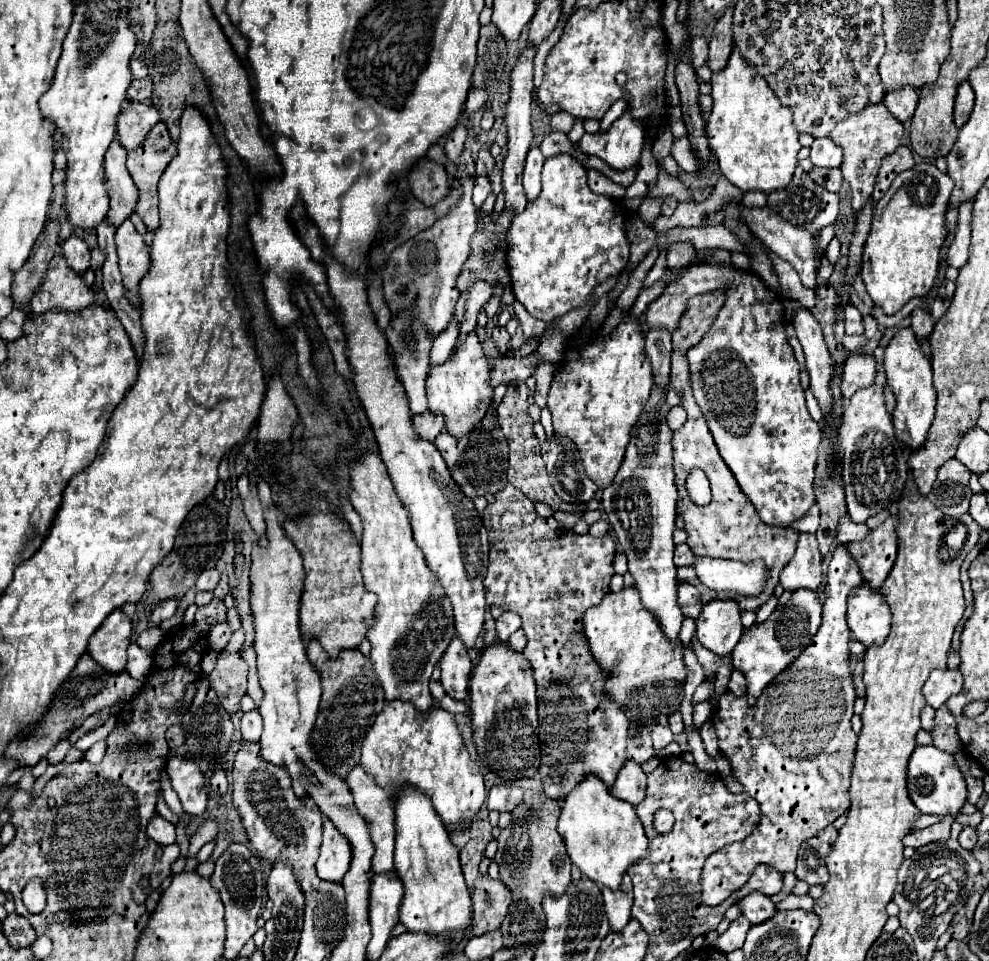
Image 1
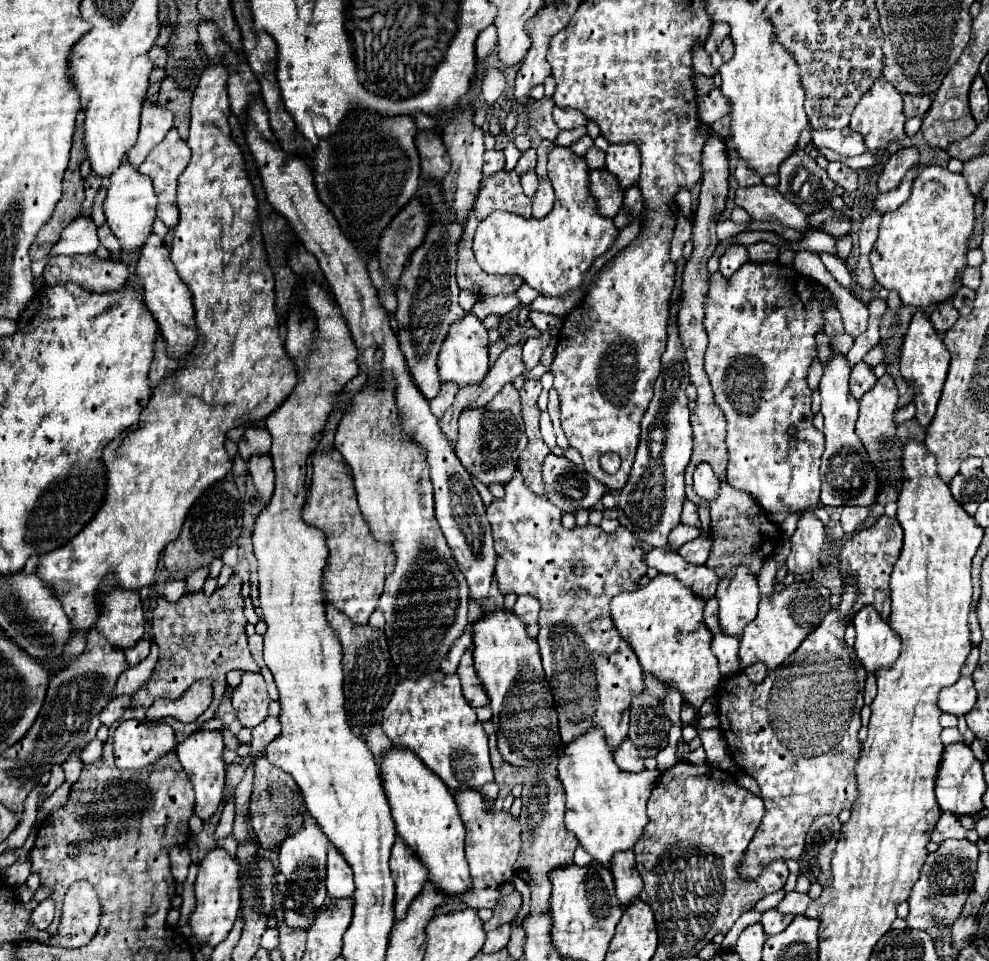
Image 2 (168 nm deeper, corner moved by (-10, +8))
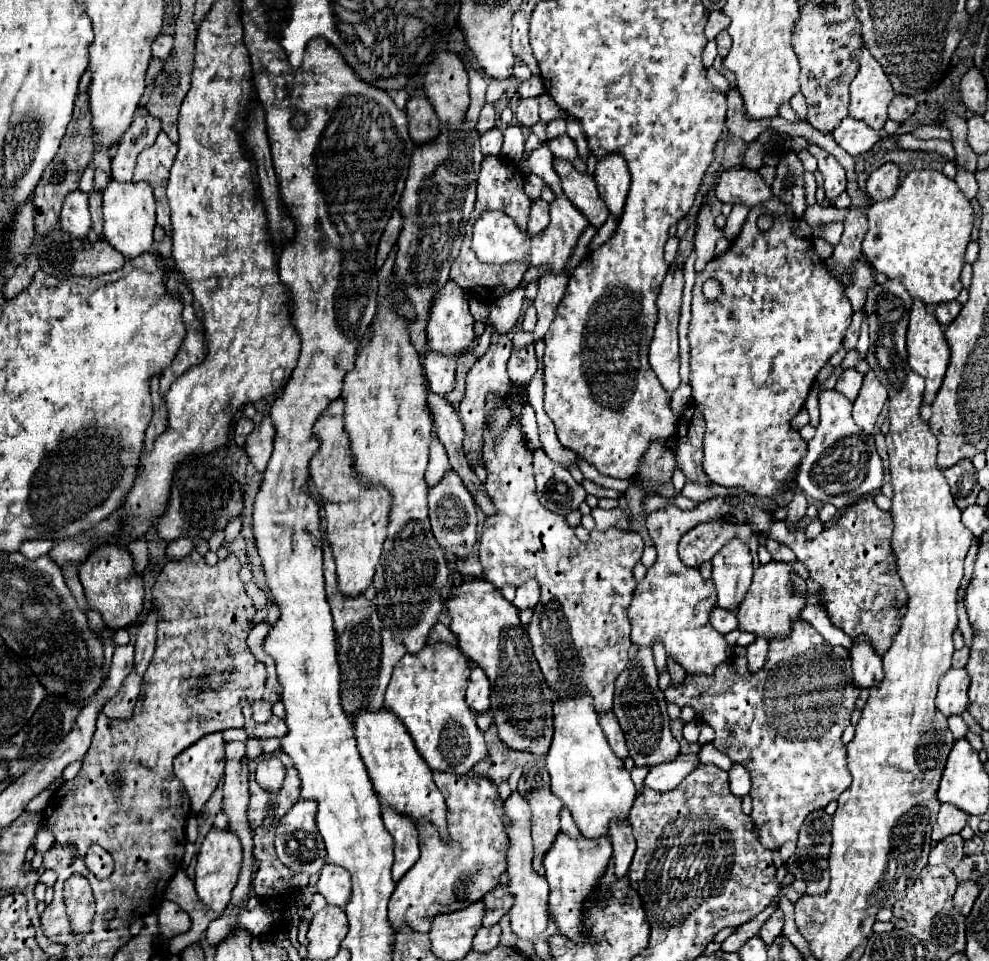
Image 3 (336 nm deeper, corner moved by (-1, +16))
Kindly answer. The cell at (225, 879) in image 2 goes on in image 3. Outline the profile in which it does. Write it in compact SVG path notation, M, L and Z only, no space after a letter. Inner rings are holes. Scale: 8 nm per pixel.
M211 828L209 834L203 838L201 850L197 854L197 866L195 866L195 890L197 890L199 900L205 904L205 910L211 910L211 912L225 910L231 898L231 890L239 876L241 856L243 854L241 854L239 838L235 838L235 834L231 834L229 830Z

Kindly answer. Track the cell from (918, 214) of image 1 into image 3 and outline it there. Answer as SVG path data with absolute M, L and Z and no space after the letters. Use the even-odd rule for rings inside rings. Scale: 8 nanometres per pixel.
M911 170L907 178L899 184L893 198L875 202L869 212L869 230L863 238L863 256L869 260L869 264L885 274L887 278L897 278L907 288L911 298L921 300L929 306L935 306L939 302L955 300L961 292L959 274L965 264L965 248L969 244L971 228L973 228L973 208L969 200L963 196L955 180L947 178L939 170Z

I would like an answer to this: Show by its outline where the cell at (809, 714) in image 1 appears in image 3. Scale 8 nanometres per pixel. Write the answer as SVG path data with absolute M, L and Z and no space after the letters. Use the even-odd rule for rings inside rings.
M795 620L793 632L789 638L783 640L771 640L769 642L769 658L767 664L751 674L747 672L747 660L739 656L731 656L731 660L723 662L715 674L711 676L687 676L681 686L669 686L665 692L665 698L669 702L675 702L677 706L691 706L697 712L697 718L701 716L703 722L711 724L715 730L713 746L717 750L727 750L725 754L747 768L751 774L751 798L753 798L753 810L751 818L759 832L761 846L775 850L777 846L783 846L785 842L795 842L797 832L803 824L803 820L819 808L825 808L831 800L837 800L845 788L851 784L851 774L847 772L845 762L845 744L841 742L843 730L851 722L851 712L855 708L855 700L859 696L859 688L845 678L845 666L851 666L849 652L841 646L831 646L809 622ZM837 650L843 650L843 658L835 656ZM817 666L833 666L835 680L845 682L833 688L817 688L803 694L791 694L791 696L777 696L779 686L815 686L815 682L829 682L829 680L817 680L817 672L821 668Z

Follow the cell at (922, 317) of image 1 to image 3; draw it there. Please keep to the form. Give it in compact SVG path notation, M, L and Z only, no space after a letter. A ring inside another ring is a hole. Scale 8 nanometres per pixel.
M953 300L953 302L941 302L941 304L937 304L935 310L933 310L933 314L935 314L935 318L939 320L941 326L947 326L951 320L955 320L955 316L959 314L959 310L961 310L961 304Z

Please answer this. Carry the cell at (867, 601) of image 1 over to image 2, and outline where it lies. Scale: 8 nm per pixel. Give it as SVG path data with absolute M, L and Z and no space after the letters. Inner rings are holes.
M866 606L852 620L856 628L856 656L868 674L876 674L880 668L890 668L900 656L898 634L880 618L880 614Z

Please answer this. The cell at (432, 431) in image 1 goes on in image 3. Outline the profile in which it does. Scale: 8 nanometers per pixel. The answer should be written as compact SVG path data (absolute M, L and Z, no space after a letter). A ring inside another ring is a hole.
M427 352L425 356L425 374L435 394L447 394L453 390L455 382L455 360L445 356L435 356L435 352Z

